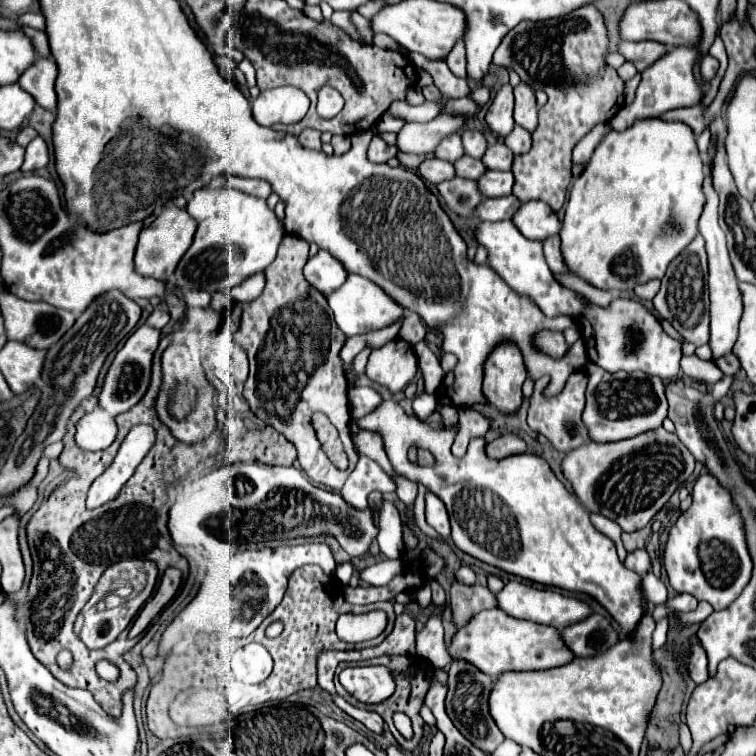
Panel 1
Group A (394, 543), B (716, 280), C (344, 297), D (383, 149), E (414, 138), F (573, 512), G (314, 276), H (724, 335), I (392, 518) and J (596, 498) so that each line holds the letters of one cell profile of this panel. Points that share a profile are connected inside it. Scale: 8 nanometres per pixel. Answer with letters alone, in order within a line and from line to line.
A I
B H
C
D
E
F
G
J

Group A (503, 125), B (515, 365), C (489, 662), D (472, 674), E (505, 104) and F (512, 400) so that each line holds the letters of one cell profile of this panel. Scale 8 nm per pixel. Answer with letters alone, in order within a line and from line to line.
A E
B F
C
D

